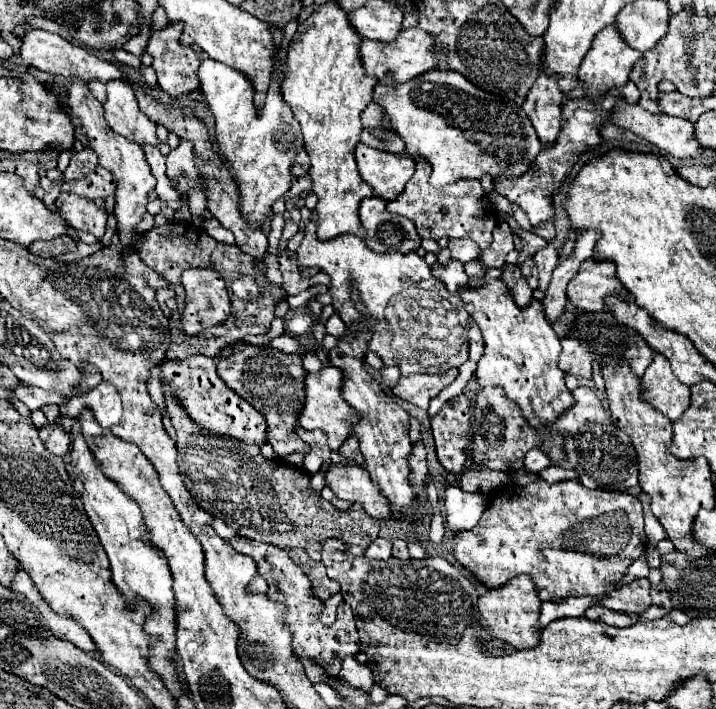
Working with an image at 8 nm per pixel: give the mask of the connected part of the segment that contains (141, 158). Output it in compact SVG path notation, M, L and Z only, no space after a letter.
M72 80L70 88L68 88L68 106L72 108L74 116L80 118L84 132L90 138L90 146L98 158L100 158L100 166L104 166L106 170L110 170L114 174L114 178L118 180L118 188L116 188L116 206L114 206L114 214L118 220L118 234L122 244L128 248L132 248L136 232L134 226L142 220L142 214L146 212L146 196L148 192L154 188L156 178L150 172L150 166L146 162L146 156L142 152L142 148L130 140L126 140L124 136L118 136L116 132L112 132L112 128L108 128L108 122L104 118L104 110L102 104L90 94L86 84L80 84L80 80Z

